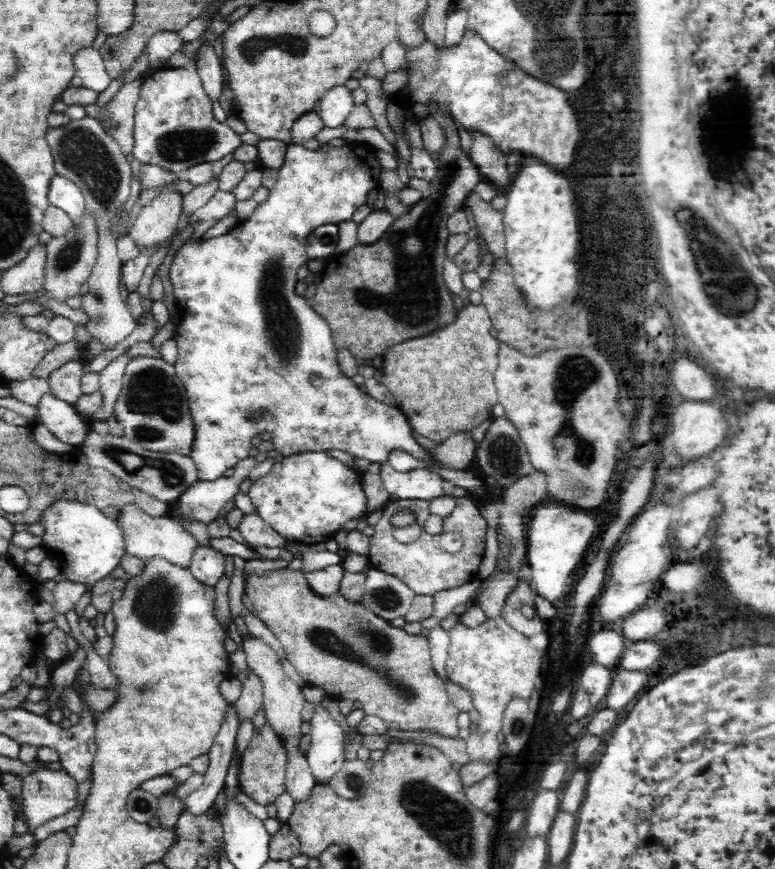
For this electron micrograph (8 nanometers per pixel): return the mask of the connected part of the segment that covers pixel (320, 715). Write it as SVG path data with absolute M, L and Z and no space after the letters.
M316 704L310 734L311 744L305 757L317 784L326 785L346 762L344 731L322 704Z

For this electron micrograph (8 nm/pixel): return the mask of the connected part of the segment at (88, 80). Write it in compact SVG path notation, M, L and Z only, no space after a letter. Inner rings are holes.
M93 47L79 51L73 59L76 69L75 76L81 79L81 86L90 88L96 93L104 92L110 85L110 76L107 76L106 68L100 51Z

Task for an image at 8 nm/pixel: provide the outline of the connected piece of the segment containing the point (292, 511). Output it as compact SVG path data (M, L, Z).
M326 451L296 452L273 464L270 472L256 479L247 492L256 507L256 514L269 524L285 540L295 540L304 545L326 543L340 531L342 526L366 512L366 494L362 490L362 478L340 460L328 456Z

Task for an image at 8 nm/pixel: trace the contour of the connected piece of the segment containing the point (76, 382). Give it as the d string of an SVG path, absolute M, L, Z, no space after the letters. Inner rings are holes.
M70 361L57 368L48 378L50 393L57 399L75 404L82 396L82 362Z

